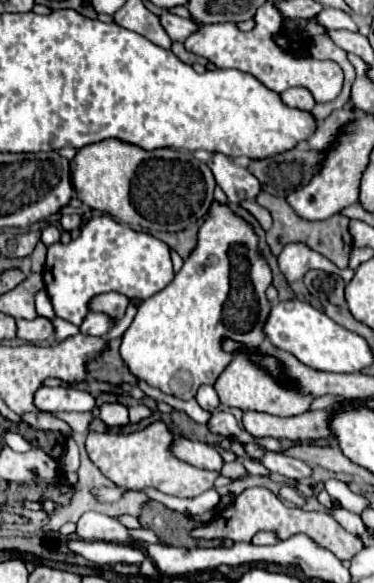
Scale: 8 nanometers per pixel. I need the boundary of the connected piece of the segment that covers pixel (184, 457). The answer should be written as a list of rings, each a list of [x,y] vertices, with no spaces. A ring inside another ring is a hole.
[[[174,437],[172,439],[172,447],[170,447],[172,455],[176,455],[180,461],[186,461],[194,467],[200,469],[214,469],[220,471],[222,467],[222,457],[206,443],[200,441],[192,441],[186,437]]]

